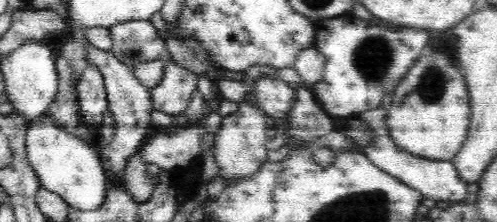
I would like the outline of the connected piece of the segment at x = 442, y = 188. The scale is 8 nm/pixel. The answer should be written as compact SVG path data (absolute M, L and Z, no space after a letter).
M375 135L370 145L363 148L361 153L370 160L372 165L397 177L402 183L420 191L424 197L433 199L442 206L463 201L468 193L466 188L468 183L464 183L458 177L456 168L451 160L438 161L437 159L416 157L400 149L389 135Z

